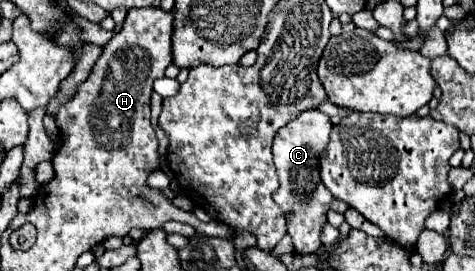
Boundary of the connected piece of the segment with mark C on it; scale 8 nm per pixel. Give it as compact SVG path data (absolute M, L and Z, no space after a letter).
M311 109L281 127L273 139L273 159L281 183L279 189L273 193L273 199L287 219L287 235L293 239L295 253L299 255L307 255L323 247L321 229L327 223L327 211L331 209L333 195L321 183L319 157L321 151L325 151L327 147L331 129L333 123L329 115L321 113L319 109Z

